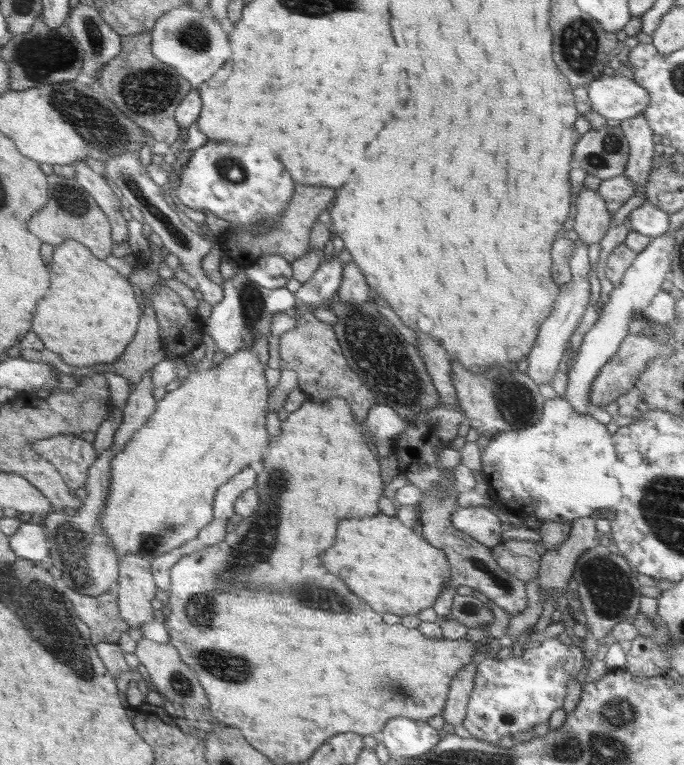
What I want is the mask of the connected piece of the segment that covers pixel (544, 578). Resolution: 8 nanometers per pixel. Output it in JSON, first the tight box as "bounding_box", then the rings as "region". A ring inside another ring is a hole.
{"bounding_box":[536,516,600,600],"region":[[[595,516],[577,518],[577,520],[574,520],[571,524],[569,537],[564,543],[560,544],[560,547],[556,547],[556,549],[545,549],[541,559],[539,579],[536,583],[540,584],[542,594],[546,599],[548,597],[553,597],[557,600],[561,592],[569,585],[576,562],[578,562],[578,558],[581,554],[590,548],[600,545],[600,535],[596,530],[595,519]]]}

